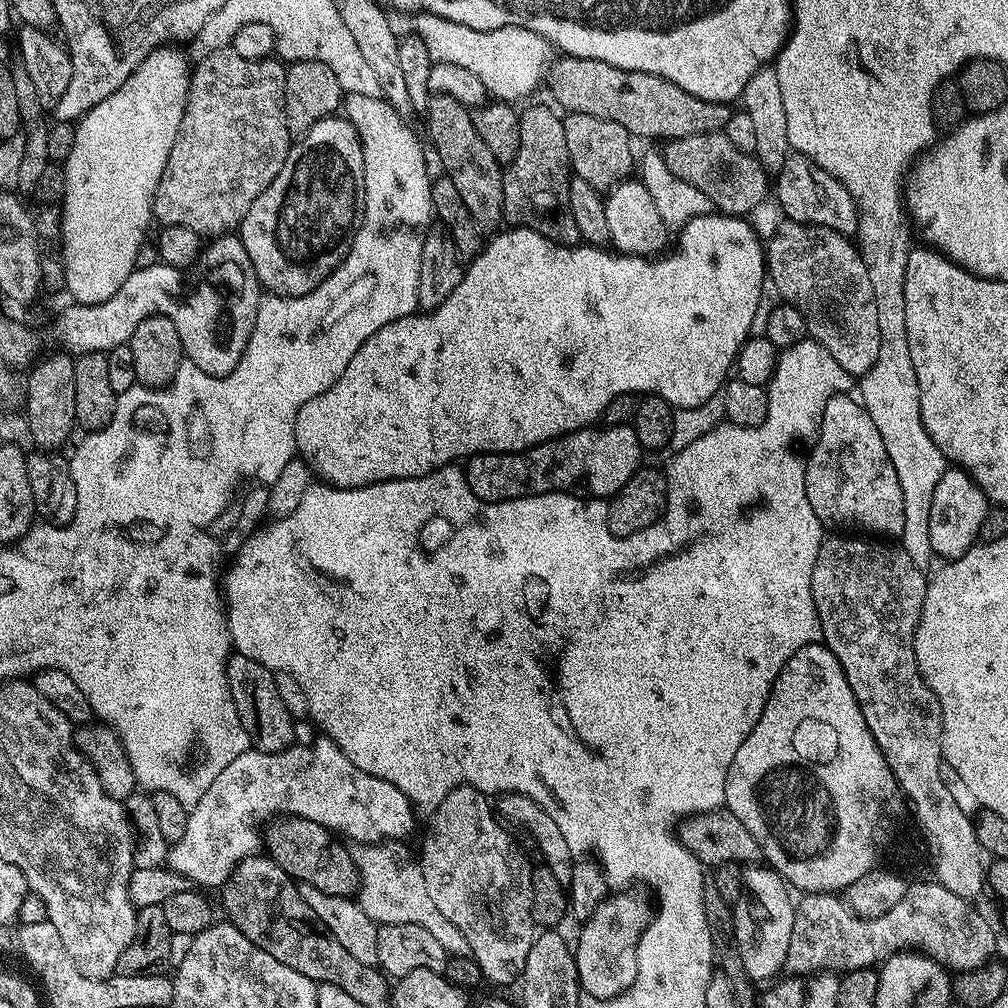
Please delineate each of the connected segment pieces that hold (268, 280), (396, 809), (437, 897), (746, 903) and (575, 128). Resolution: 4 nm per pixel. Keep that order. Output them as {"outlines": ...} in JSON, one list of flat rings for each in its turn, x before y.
{"outlines":[[[343,115,327,116,324,120,314,122,314,126,310,126,310,130,305,136,299,137,288,150,288,157,282,162,282,170,278,170,278,174,274,178,274,182,270,182,270,186,266,186,266,190,262,190,262,194,258,194,258,198,250,206,250,210,246,210,246,214,242,218,238,229,238,235,242,246,246,246,246,254,250,258,250,262,254,266,254,274,260,282,261,289,267,290,273,296,301,296,302,294,310,294,315,290,328,275,331,274,336,267,339,266,346,258,346,254,352,248,352,243,356,237,356,230,360,226,360,220,364,217,364,147,360,141,360,135,355,126,350,123]],[[327,738,319,739,314,741,313,744,304,744,301,748,293,746,285,750,285,752,257,752,249,750,242,753,238,758,234,758,234,762,230,762,230,766,226,766,226,770,222,770,222,774,218,774,218,778,214,778,214,782,210,782,210,790,206,790,206,794,202,794,202,798,198,798,198,806,194,806,189,811,186,832,182,835,180,841,171,845,168,849,167,867,173,868,178,874,185,876,193,885,201,886,203,889,223,889,232,871,247,856,255,856,261,851,262,829,265,825,273,818,283,818,285,816,297,816,298,818,306,818,310,822,318,822,322,827,331,830,333,833,339,834,349,841,352,839,352,842,356,844,383,844,385,842,407,841,409,839,407,836,415,830,416,819,418,819,417,813,414,811,413,801,409,800,407,792,398,790,398,786,394,786,382,778,374,778,374,774,366,774,366,770,358,770,358,766,354,766,354,762,350,762,350,758,346,758,346,754,342,754,342,750,338,745,333,744]],[[460,784,454,790,450,790,450,794,446,794,446,798,442,798,442,802,437,804,435,812,431,813,429,820,432,821,428,824,428,833,424,836,424,849,418,852,418,859,422,866,422,874,426,878,426,887,430,890,430,898,434,898,434,906,438,906,438,910,442,910,442,914,446,914,446,918,450,918,450,922,454,922,454,926,458,926,458,930,462,930,462,938,466,938,471,959,475,960,476,965,479,966,481,977,487,983,489,980,492,984,514,983,513,985,515,985,523,977,526,958,530,954,530,946,538,935,537,925,532,923,531,880,534,868,532,864,528,865,528,860,524,857,523,850,516,845,515,838,499,824,501,821,490,800,488,804,488,800,489,797,485,793,479,792,469,784]],[[748,866,744,868,745,896,733,907,734,934,738,942,738,954,742,954,742,966,754,982,771,981,779,977,790,950,790,934,794,930,796,904,793,893,783,876,771,867]],[[577,112,567,113,563,117,563,122,566,130,568,162,575,176,590,182,594,190,604,194,615,184,633,175,633,141,625,128,618,126,618,122,610,122,606,118,594,118,594,114,578,114]]]}

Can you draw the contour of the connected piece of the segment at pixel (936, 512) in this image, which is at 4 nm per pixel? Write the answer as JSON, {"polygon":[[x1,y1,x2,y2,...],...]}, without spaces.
{"polygon":[[947,467,934,488,930,504,929,539,933,555,942,556,945,561,958,560,977,541,989,507,988,497,964,469]]}

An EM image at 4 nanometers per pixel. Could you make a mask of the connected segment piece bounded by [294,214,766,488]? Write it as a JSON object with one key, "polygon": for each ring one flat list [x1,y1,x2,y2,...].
{"polygon":[[723,214,699,216,679,229,677,236,680,237,677,240,675,237,671,251,655,258,626,256,604,246,583,242,575,246,558,244,550,237,523,226,509,227,509,232,497,231,493,235,497,236,489,239,465,267,462,282,454,286,450,298,446,298,442,306,427,314,403,316,382,326,382,330,366,338,358,354,350,358,350,366,346,366,330,390,310,398,310,402,302,405,294,426,299,459,305,460,313,473,333,488,361,488,387,480,425,476,482,452,524,452,536,444,545,444,548,440,565,436,567,432,595,425,603,417,606,406,610,406,610,402,619,396,660,396,673,409,702,406,723,389,740,348,749,340,766,279,766,244,748,222,739,216]]}

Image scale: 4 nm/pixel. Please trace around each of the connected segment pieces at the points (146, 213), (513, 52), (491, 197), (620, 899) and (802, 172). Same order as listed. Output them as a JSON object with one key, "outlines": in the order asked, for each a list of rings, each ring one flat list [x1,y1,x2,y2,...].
{"outlines":[[[179,47,153,49,114,94,81,116,75,125,74,146,62,164,64,198,60,208,60,229,64,253,64,288,77,304,106,302,106,298,118,294,118,286,122,286,122,282,126,282,126,278,130,278,138,266,139,260,136,259,140,256,148,223,154,220,152,203,155,188,166,170,188,101,190,60,176,48]],[[396,12,389,15,388,21,390,22,390,30,394,30,394,34,398,38,406,36,422,38,422,42,426,42,426,50,430,54,430,58,435,63,449,64,450,66,466,66,466,70,472,71,484,83,485,93,492,95,493,92,496,95,493,97,500,102,517,102,516,100,522,99,523,96,530,95,539,86,540,79,543,76,545,79,546,73,554,60,552,45,549,44,546,38,534,34,534,30,506,26,498,30,479,32,478,30,470,30,470,26,462,26,458,22,450,22,438,14,430,14,429,12]],[[432,94,428,97,426,115,436,156,444,167,441,169,454,182,454,186,458,186,458,194,462,194,462,202,466,202,474,222,478,222,482,230,499,229,504,220,504,168,496,161,494,154,490,154,490,146,482,142,482,134,474,130,470,109,449,96]],[[620,890,603,900,593,916,583,923,581,928,584,929,581,930,576,944,574,940,574,955,578,966,580,987,587,995,588,992,592,995,593,1001,613,1000,615,996,621,996,627,992,634,982,638,970,638,942,644,933,644,928,654,915,653,905,649,904,636,893,636,890]],[[790,154,782,166,782,170,774,176,774,200,780,203,780,208,787,219,799,224,813,224,841,232,843,236,855,237,858,232,858,209,856,200,822,166,818,166,810,158,799,154]]]}

